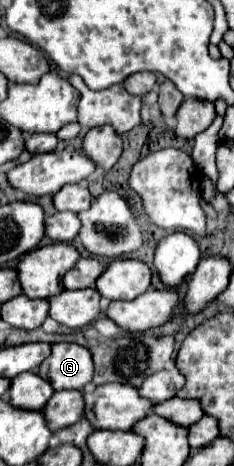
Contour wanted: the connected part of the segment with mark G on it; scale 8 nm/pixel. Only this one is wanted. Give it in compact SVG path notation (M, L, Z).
M52 344L52 354L40 364L38 376L48 380L54 390L82 390L94 374L94 360L80 344Z

